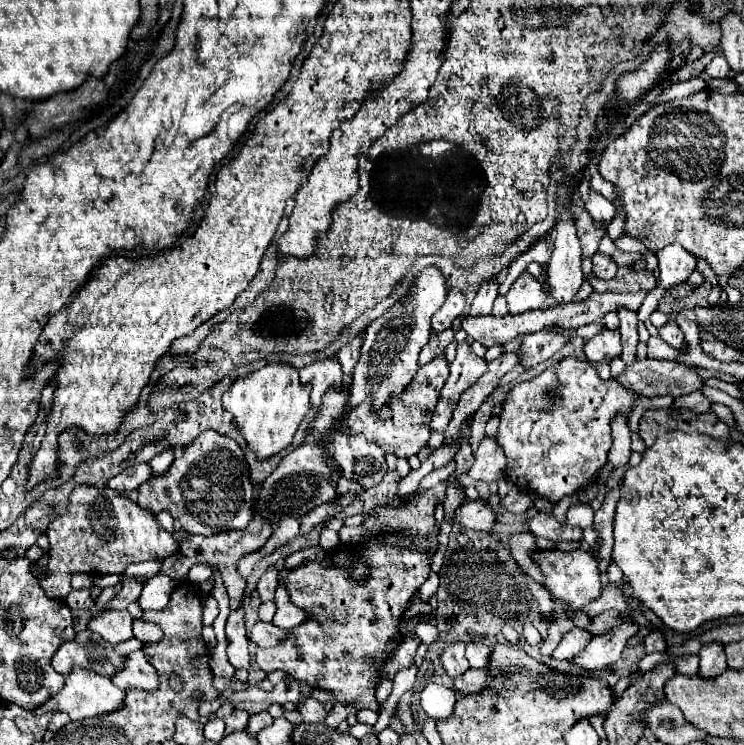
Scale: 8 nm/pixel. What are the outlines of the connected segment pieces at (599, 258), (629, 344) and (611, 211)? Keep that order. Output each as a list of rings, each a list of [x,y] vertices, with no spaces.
[[[595,253],[595,257],[591,257],[593,261],[593,275],[597,279],[613,279],[617,273],[617,265],[611,257],[603,255],[603,253]]]
[[[623,309],[623,313],[619,313],[619,319],[621,319],[619,333],[621,333],[621,341],[623,341],[621,359],[623,359],[625,365],[631,365],[635,361],[635,349],[637,349],[637,343],[639,343],[637,317],[635,317],[635,313],[629,313],[627,309]]]
[[[587,163],[585,169],[583,169],[581,183],[579,183],[579,191],[581,191],[581,197],[583,197],[583,201],[585,201],[587,213],[593,217],[593,225],[607,229],[607,225],[609,225],[609,223],[613,221],[613,217],[615,217],[615,205],[613,205],[609,199],[605,199],[601,193],[597,193],[597,191],[593,191],[593,189],[589,187],[587,167],[589,167],[589,163]]]

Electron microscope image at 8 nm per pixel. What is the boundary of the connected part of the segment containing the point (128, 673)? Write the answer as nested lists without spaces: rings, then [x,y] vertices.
[[[135,651],[129,655],[127,667],[123,673],[117,673],[111,677],[111,681],[119,689],[141,689],[141,691],[155,691],[159,687],[157,671],[155,667],[147,661],[147,657],[141,651]]]

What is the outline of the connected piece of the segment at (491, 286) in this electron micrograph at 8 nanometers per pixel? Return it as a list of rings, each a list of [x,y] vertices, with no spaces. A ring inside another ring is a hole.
[[[497,279],[481,285],[481,289],[477,291],[477,295],[475,295],[475,299],[469,307],[469,315],[489,315],[491,307],[493,307],[493,301],[497,297],[497,289],[499,289]]]

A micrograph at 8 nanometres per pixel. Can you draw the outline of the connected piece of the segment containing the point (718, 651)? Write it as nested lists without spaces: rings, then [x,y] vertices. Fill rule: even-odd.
[[[709,643],[699,651],[699,677],[703,679],[713,679],[717,675],[721,675],[727,669],[727,659],[723,653],[723,645],[719,643]]]

